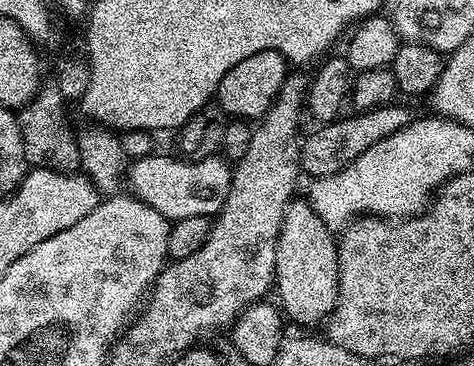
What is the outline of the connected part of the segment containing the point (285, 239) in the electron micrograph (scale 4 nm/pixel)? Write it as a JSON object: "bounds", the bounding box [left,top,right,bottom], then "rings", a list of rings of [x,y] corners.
{"bounds":[274,200,340,326],"rings":[[[293,200],[288,203],[282,228],[278,232],[276,244],[276,276],[274,279],[275,293],[280,293],[278,299],[283,313],[292,318],[300,326],[316,326],[325,321],[336,307],[338,292],[340,291],[340,265],[338,264],[337,239],[332,238],[333,231],[314,212],[314,208],[307,200]]]}

